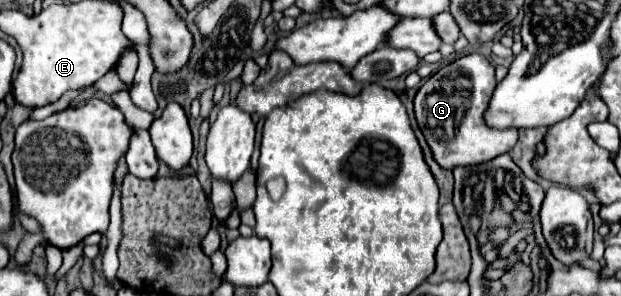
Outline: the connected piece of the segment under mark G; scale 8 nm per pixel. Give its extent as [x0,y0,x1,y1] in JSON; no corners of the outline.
[415,54,517,168]

